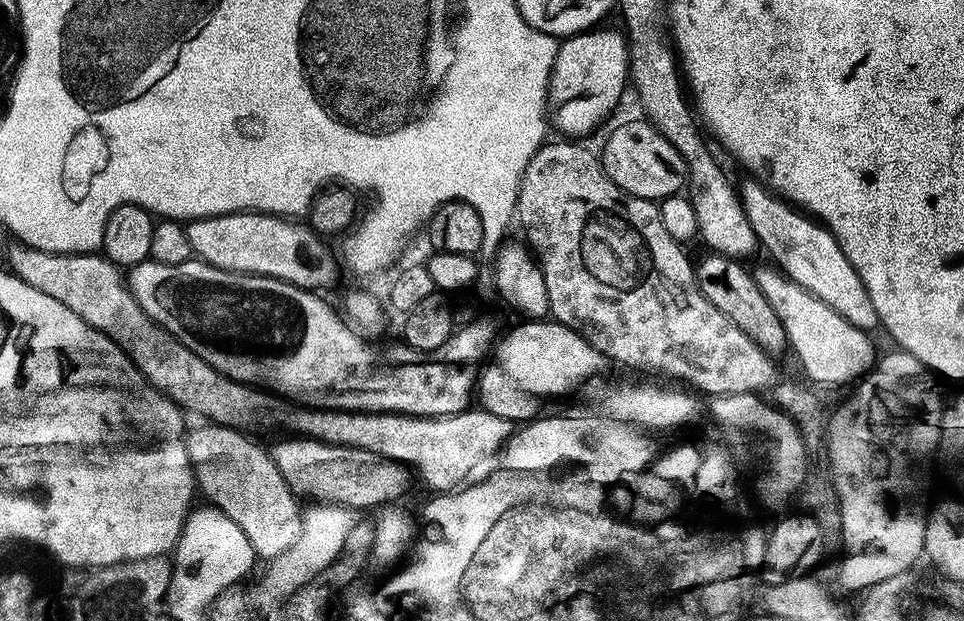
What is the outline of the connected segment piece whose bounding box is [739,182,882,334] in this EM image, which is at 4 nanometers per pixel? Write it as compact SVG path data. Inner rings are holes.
M759 182L748 183L752 184L739 189L740 200L744 203L746 218L750 218L750 226L754 226L760 248L772 255L771 263L789 280L802 286L806 294L814 294L818 302L826 302L830 310L842 314L850 326L858 326L858 330L869 334L875 333L875 328L879 329L882 324L878 310L874 310L874 301L858 270L850 266L850 258L846 258L832 231L780 199L765 185Z

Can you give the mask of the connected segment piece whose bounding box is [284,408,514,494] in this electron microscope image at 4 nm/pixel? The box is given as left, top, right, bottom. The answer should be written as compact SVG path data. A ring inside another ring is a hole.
M300 408L300 411L288 412L284 424L292 428L301 437L317 440L336 447L350 447L372 452L384 459L399 462L412 469L434 489L435 493L447 494L469 487L488 479L494 471L492 459L501 455L502 449L514 435L513 421L503 420L483 410L469 410L457 416L412 417L390 415L388 413L338 412L332 409Z

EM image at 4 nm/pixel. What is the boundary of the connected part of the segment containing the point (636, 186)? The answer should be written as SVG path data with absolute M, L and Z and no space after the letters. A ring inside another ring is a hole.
M647 119L632 120L616 128L608 136L602 152L604 173L626 194L653 202L663 202L672 196L679 196L689 187L688 164L670 146L667 138Z

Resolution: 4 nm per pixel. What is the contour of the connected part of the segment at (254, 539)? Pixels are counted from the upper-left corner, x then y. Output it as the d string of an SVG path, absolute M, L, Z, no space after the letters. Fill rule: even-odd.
M204 426L187 437L187 450L192 459L192 471L196 473L196 482L201 493L209 496L211 503L233 520L250 538L250 546L254 546L257 557L261 561L271 562L278 559L296 542L303 530L302 504L286 478L279 472L273 460L273 453L267 448L259 448L252 440L247 440L243 431L229 427Z

